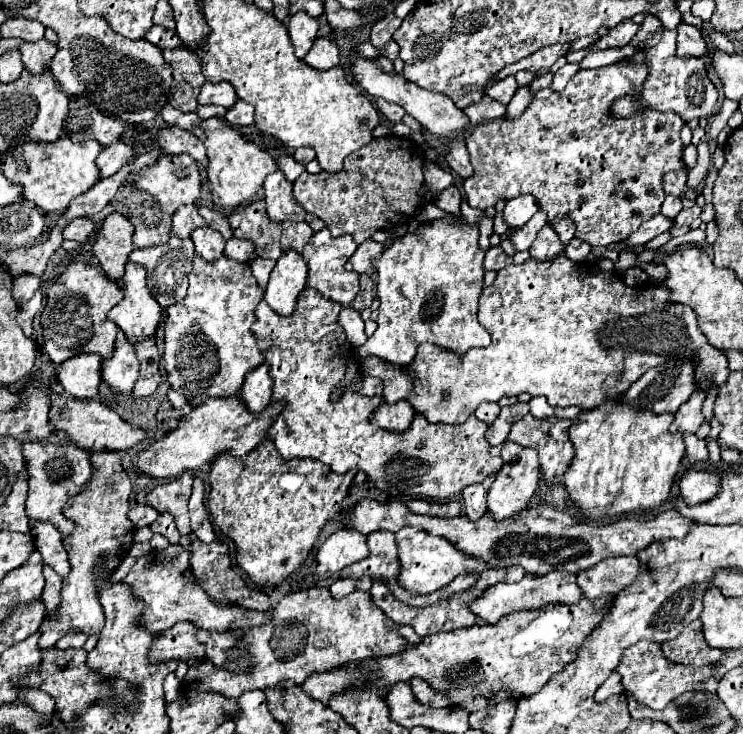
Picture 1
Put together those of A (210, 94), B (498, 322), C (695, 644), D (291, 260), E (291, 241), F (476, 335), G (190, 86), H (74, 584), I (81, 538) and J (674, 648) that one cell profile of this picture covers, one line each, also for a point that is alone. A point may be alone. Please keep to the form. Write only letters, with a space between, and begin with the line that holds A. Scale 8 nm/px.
A
B
C J
D
E
F
G
H I

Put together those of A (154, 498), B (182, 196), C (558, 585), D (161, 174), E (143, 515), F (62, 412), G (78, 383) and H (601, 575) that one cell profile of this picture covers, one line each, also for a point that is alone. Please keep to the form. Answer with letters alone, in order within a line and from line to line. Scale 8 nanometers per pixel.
A
B D
C
E
F
G
H

